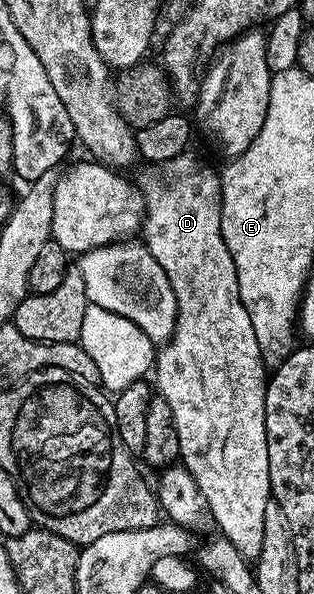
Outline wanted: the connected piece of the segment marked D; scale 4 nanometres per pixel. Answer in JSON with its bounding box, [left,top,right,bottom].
[136,150,272,561]

